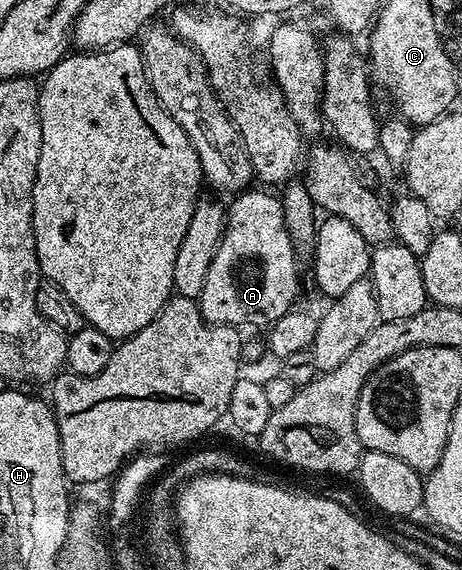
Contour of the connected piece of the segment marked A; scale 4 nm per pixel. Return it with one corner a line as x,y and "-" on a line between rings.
253,189
243,190
241,193
235,194
231,203
226,207
226,228
222,230
222,239
218,243
216,253
212,257
212,265
208,265
208,277
204,277
204,289
197,297
197,305
202,311
204,318
210,323
219,323
220,325
228,325
229,327
236,327
239,329
245,328
245,323
250,327
262,327
274,323
280,317
284,317
284,313
288,313
294,306
294,298
298,295
298,263
296,252
292,241
288,237
288,229
284,221
284,209
282,208
281,198
277,194
269,195
269,190
258,189
262,191
252,191

